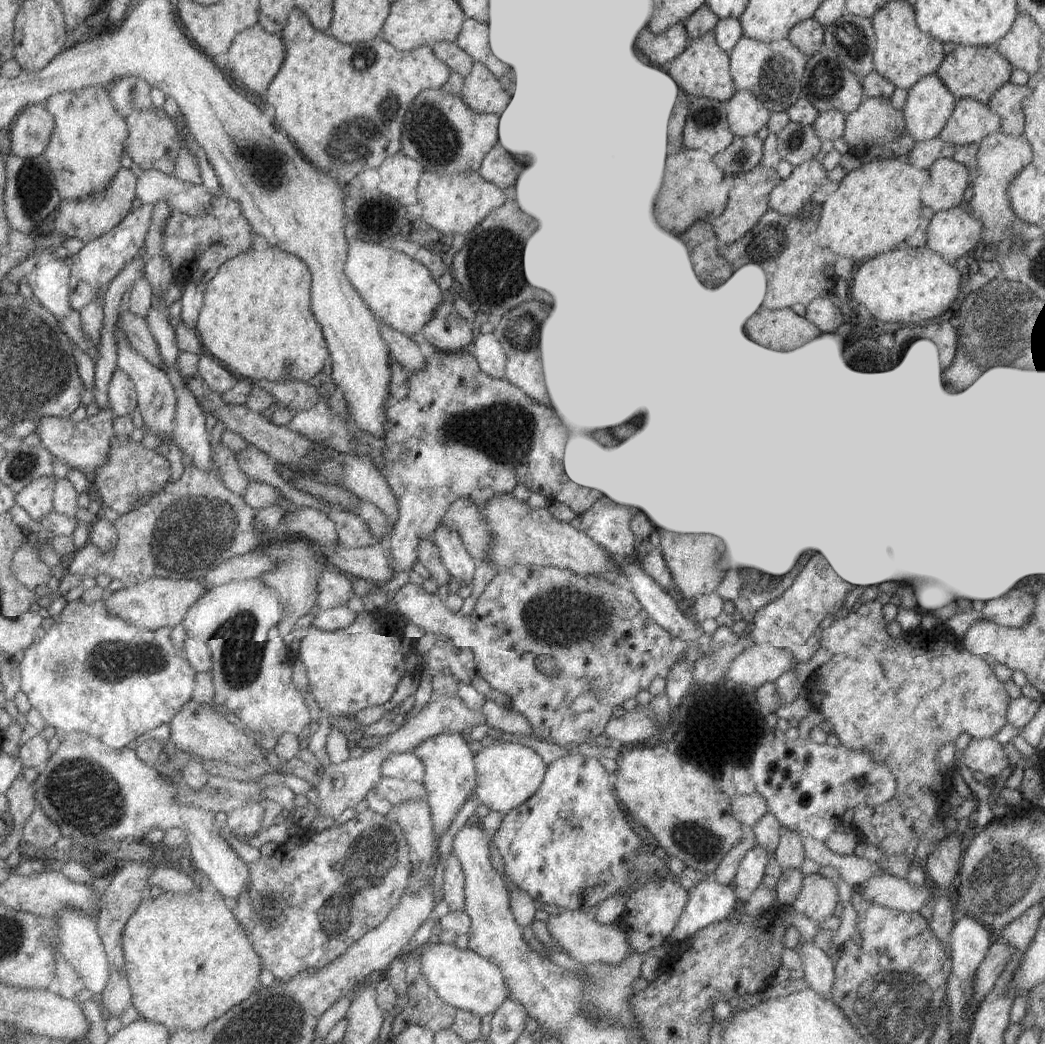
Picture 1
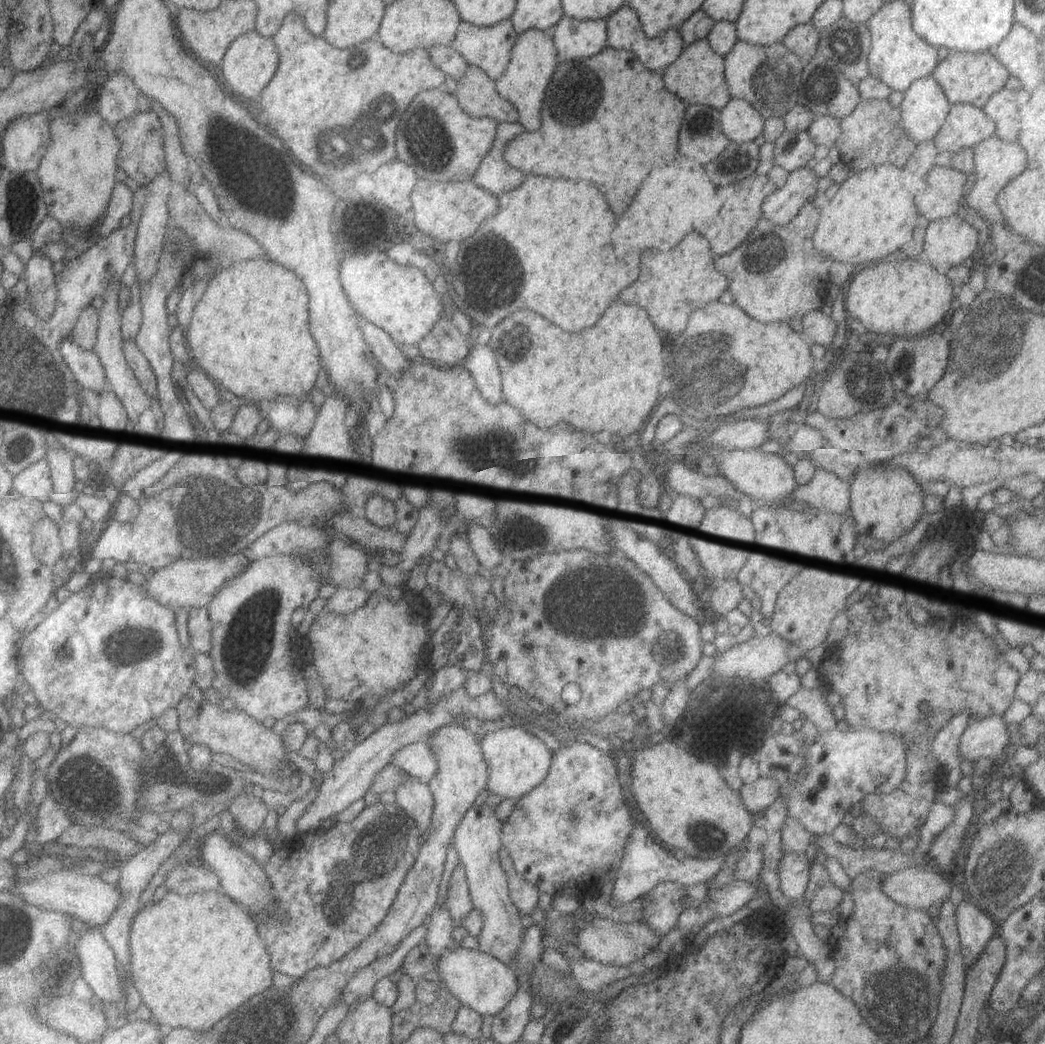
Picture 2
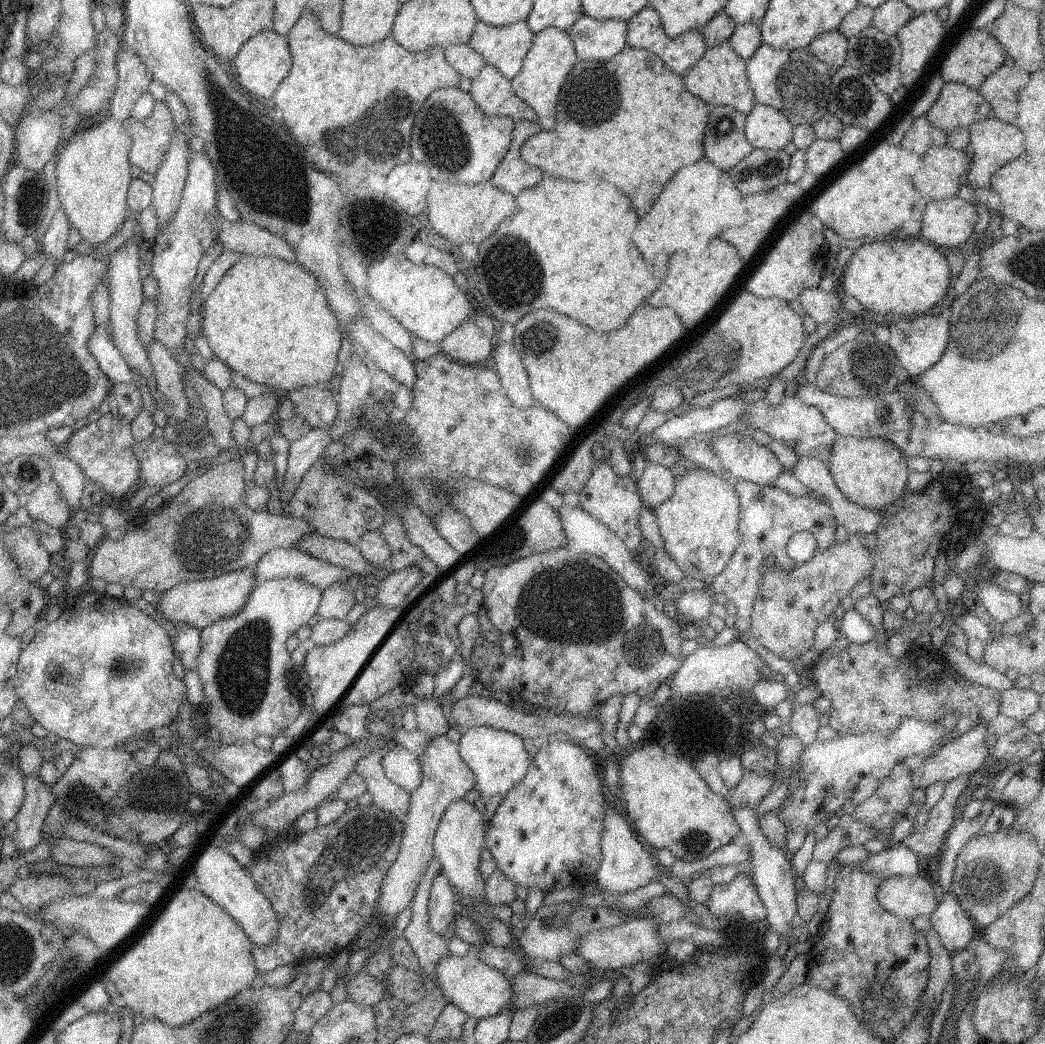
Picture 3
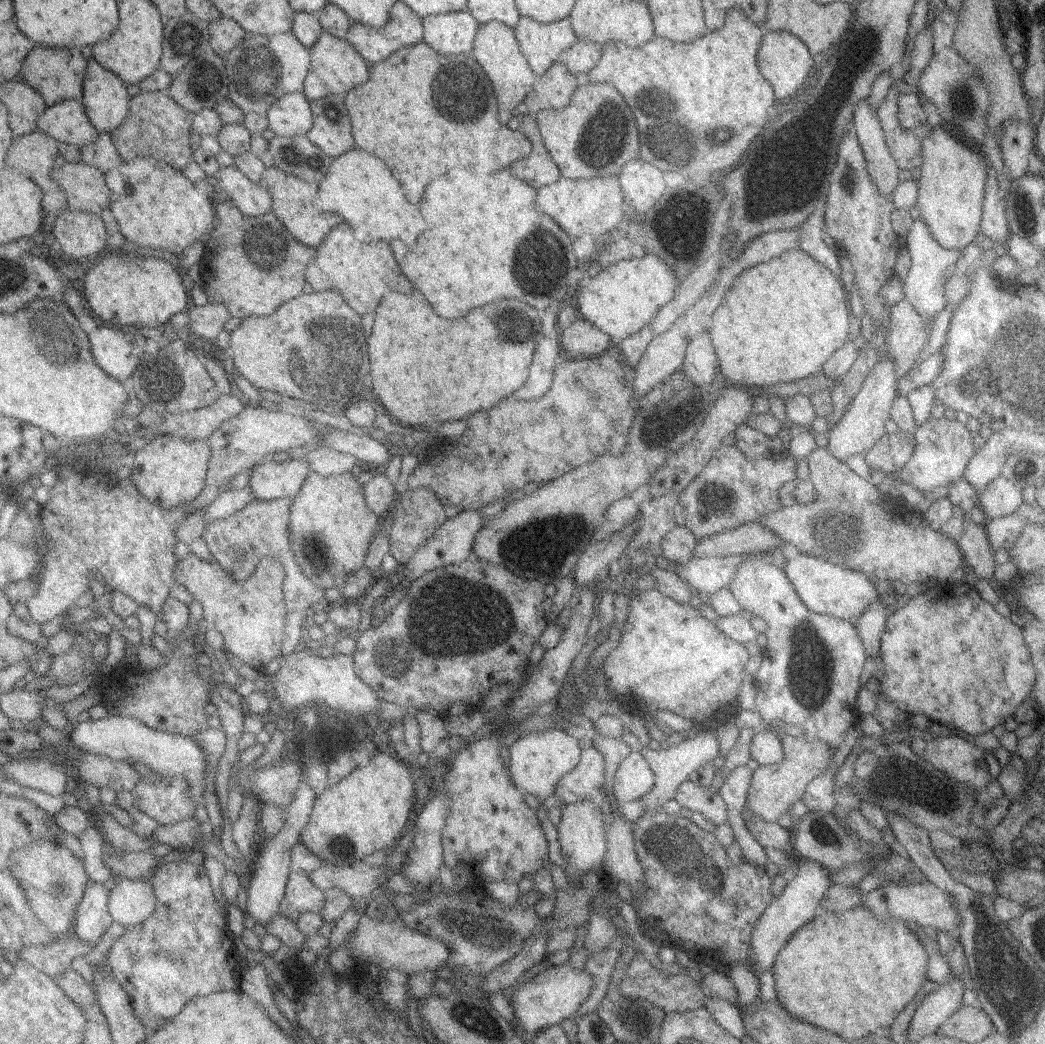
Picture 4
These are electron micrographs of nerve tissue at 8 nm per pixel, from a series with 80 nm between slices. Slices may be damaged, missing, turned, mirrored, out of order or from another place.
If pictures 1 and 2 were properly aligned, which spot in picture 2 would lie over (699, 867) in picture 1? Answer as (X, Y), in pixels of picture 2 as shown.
(704, 861)

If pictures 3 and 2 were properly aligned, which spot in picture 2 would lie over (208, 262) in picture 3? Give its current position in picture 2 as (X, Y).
(190, 271)

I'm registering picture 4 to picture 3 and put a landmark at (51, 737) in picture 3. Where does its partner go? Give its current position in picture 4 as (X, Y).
(1002, 729)

